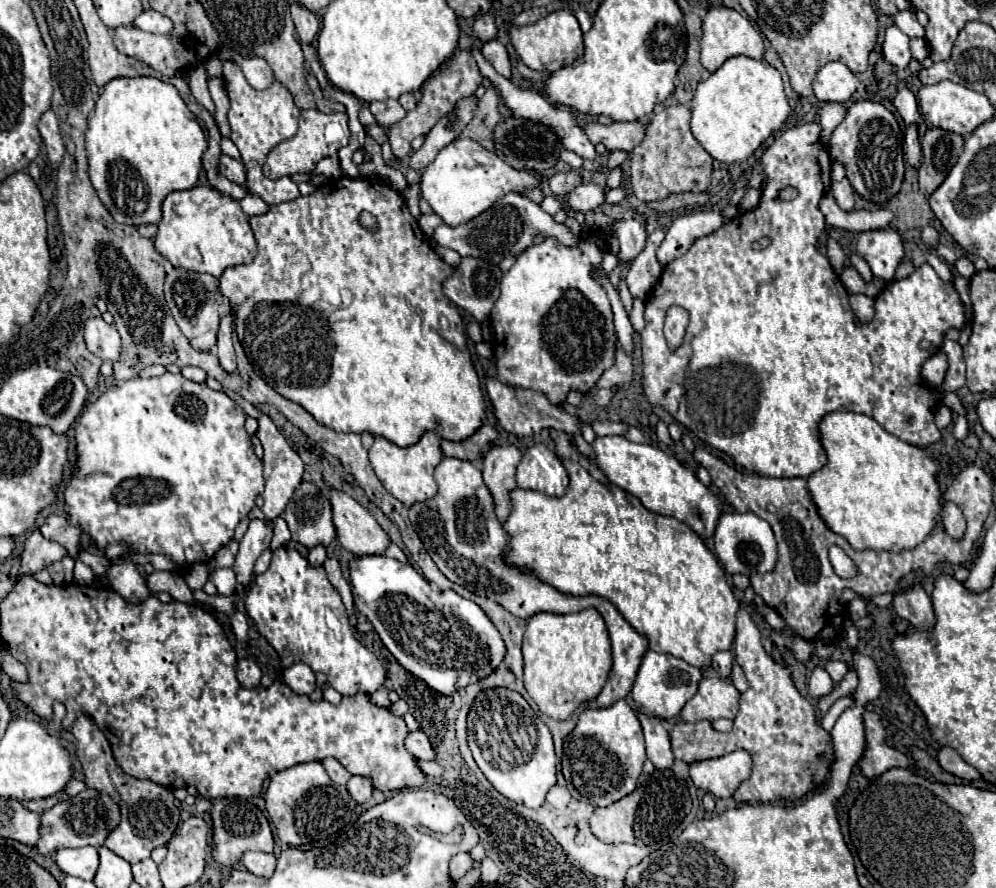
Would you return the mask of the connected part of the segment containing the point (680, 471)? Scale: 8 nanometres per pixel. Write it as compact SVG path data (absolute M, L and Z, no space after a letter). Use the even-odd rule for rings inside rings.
M602 436L592 444L596 454L596 464L608 476L608 480L628 494L640 498L640 502L664 516L672 516L684 524L688 524L698 536L710 538L716 530L716 522L722 514L720 498L704 486L688 468L684 468L672 454L662 452L660 448L652 448L650 444L634 444L622 436Z

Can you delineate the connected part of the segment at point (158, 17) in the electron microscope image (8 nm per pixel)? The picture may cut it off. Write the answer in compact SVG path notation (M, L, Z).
M144 10L140 16L134 18L132 26L154 34L168 34L172 30L172 20L156 10Z

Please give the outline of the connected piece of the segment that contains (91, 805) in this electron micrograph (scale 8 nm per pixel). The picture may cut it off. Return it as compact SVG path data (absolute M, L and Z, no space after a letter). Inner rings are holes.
M86 788L78 796L56 804L54 808L50 808L42 814L40 840L34 848L44 858L54 854L60 848L82 848L82 846L96 846L98 848L98 846L102 846L102 842L106 840L110 830L118 824L118 818L120 818L118 804L110 796Z

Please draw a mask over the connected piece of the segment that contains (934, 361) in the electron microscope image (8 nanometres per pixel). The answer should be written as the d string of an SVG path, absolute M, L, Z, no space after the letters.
M936 352L932 358L928 358L922 366L922 378L934 386L940 386L944 382L948 370L948 360L944 352Z

